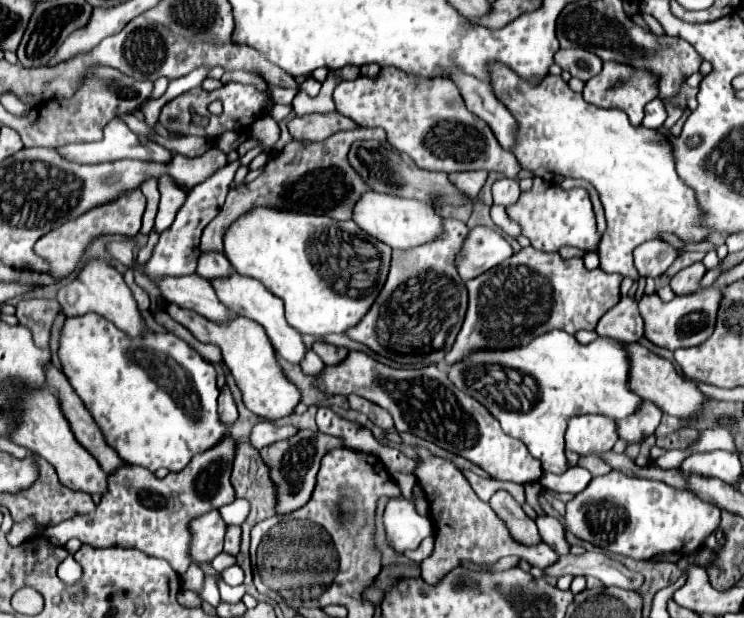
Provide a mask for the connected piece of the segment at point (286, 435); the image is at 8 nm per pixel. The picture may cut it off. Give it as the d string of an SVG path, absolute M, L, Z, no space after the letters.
M259 422L253 432L251 432L251 444L255 448L263 448L263 446L269 446L269 444L275 444L279 440L289 440L291 436L295 436L295 432L299 432L297 426L289 424L289 426L273 426L271 422Z

